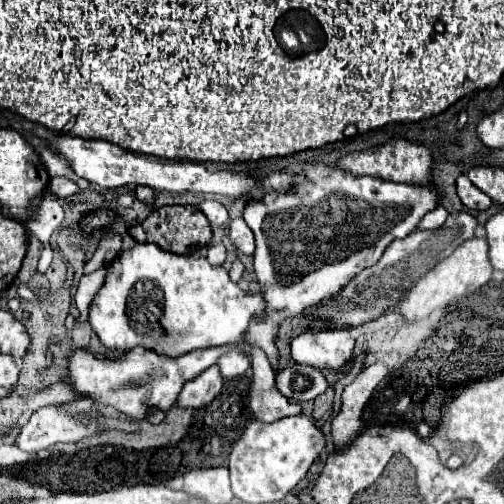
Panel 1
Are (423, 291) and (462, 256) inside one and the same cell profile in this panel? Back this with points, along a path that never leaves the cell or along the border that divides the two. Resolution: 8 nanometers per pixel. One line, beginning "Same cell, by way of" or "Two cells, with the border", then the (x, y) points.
Same cell, by way of (444, 274)

